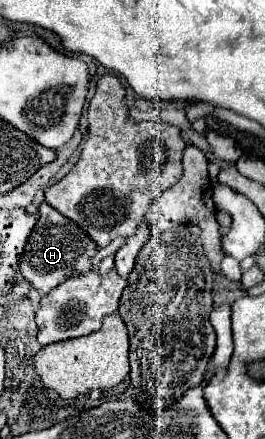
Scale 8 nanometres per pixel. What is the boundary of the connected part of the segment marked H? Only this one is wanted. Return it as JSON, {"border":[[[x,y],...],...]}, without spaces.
{"border":[[[43,202],[39,206],[39,214],[41,214],[41,218],[37,220],[37,224],[27,240],[19,270],[21,270],[23,278],[29,280],[35,290],[39,290],[41,294],[47,294],[55,286],[65,282],[67,278],[73,278],[75,274],[87,274],[91,270],[91,258],[97,254],[99,248],[73,220],[65,218],[49,204]]]}

